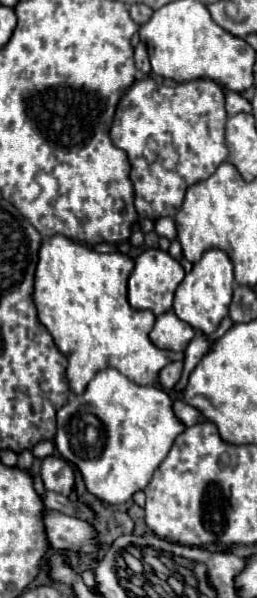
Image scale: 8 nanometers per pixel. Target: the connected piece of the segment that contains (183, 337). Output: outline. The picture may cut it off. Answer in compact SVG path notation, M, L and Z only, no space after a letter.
M167 311L157 317L157 323L151 331L151 341L169 351L185 351L189 341L195 337L195 329L187 325L185 321L179 321L173 311Z

